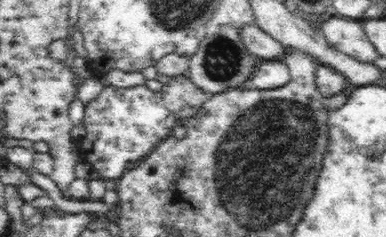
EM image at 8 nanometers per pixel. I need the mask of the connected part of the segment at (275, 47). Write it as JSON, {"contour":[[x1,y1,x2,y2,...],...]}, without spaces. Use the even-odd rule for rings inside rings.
{"contour":[[255,23,238,27,240,43,259,60,280,59,287,48]]}

